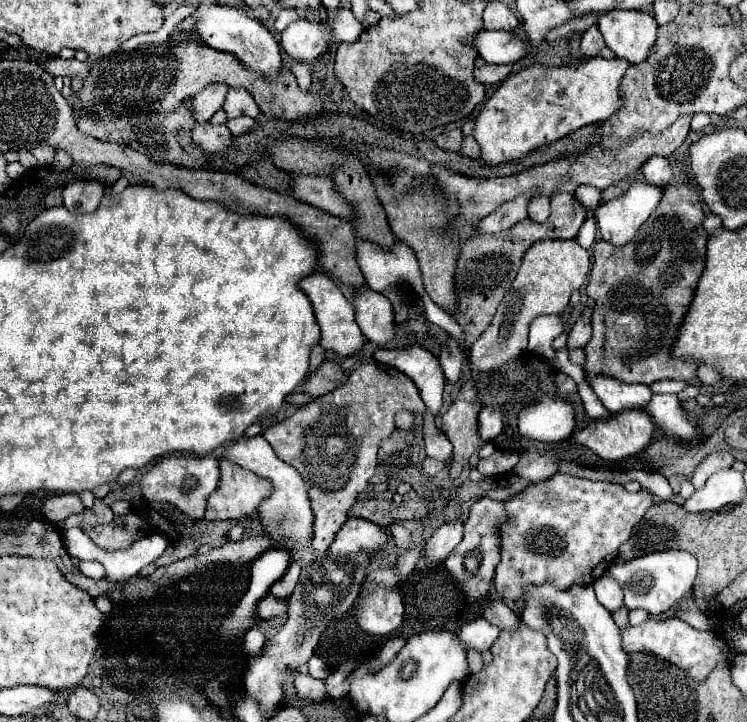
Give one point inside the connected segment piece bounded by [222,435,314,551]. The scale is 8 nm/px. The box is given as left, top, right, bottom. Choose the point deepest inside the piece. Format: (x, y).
(286, 516)

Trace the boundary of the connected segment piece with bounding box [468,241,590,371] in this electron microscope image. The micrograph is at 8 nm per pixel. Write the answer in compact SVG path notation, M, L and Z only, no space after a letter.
M538 241L534 243L512 281L510 295L500 301L498 311L490 327L470 349L470 365L478 371L492 371L502 367L506 361L518 357L528 347L528 327L532 319L540 315L562 313L568 305L572 291L580 289L590 271L590 253L576 241Z

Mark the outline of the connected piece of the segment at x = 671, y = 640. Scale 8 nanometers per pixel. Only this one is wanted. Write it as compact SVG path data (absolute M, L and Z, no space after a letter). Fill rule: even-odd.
M672 617L672 619L666 619L666 621L646 621L638 627L624 627L620 631L622 635L622 647L624 651L648 651L648 653L654 653L658 655L660 659L666 659L670 663L676 663L676 667L680 667L682 671L686 671L686 675L690 675L692 679L706 679L706 675L716 667L716 663L722 659L722 657L730 657L730 651L728 647L724 647L722 641L718 641L712 633L708 631L698 631L694 627L690 627L688 623L680 621L678 617Z

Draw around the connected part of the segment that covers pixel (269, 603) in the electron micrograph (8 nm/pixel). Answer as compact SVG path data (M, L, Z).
M266 595L266 597L256 605L256 615L258 615L260 619L270 619L270 617L274 617L274 615L286 613L286 607L288 607L286 599L278 599L278 597L274 597L274 595Z

